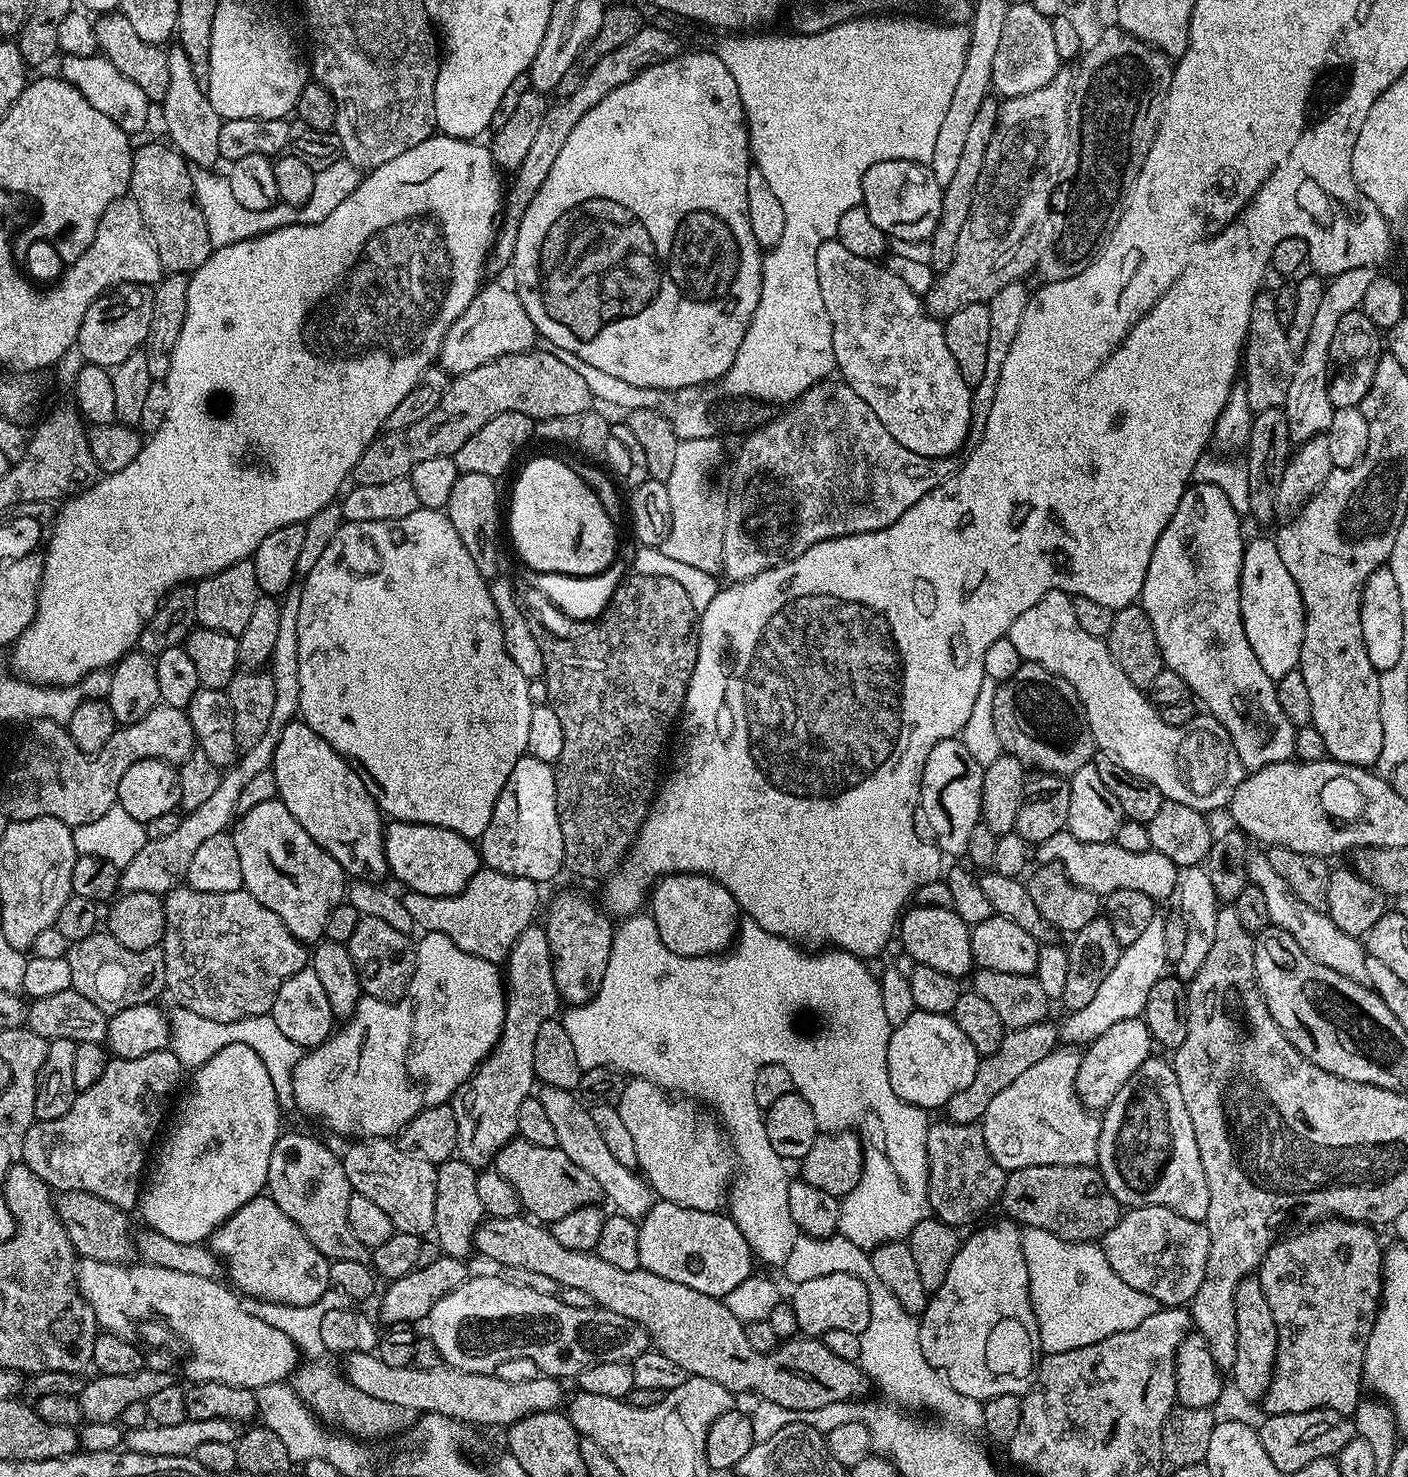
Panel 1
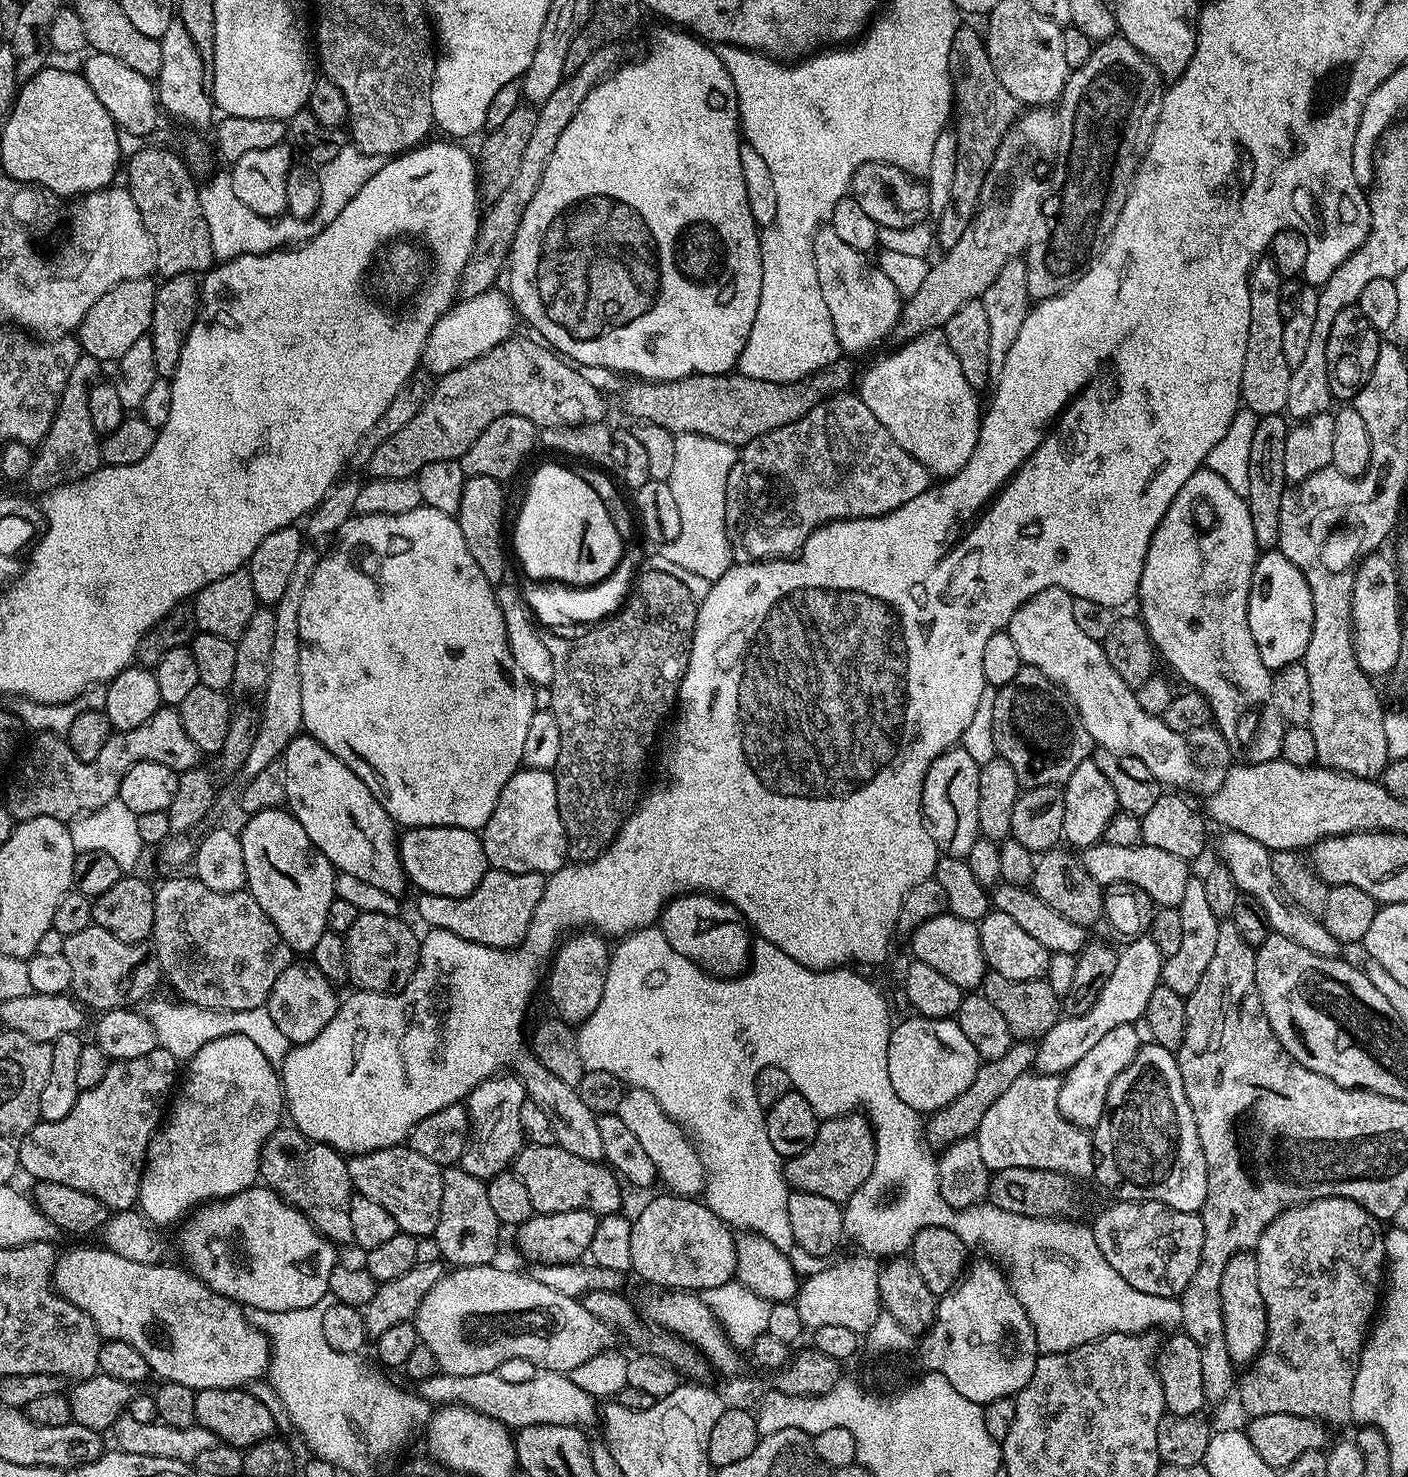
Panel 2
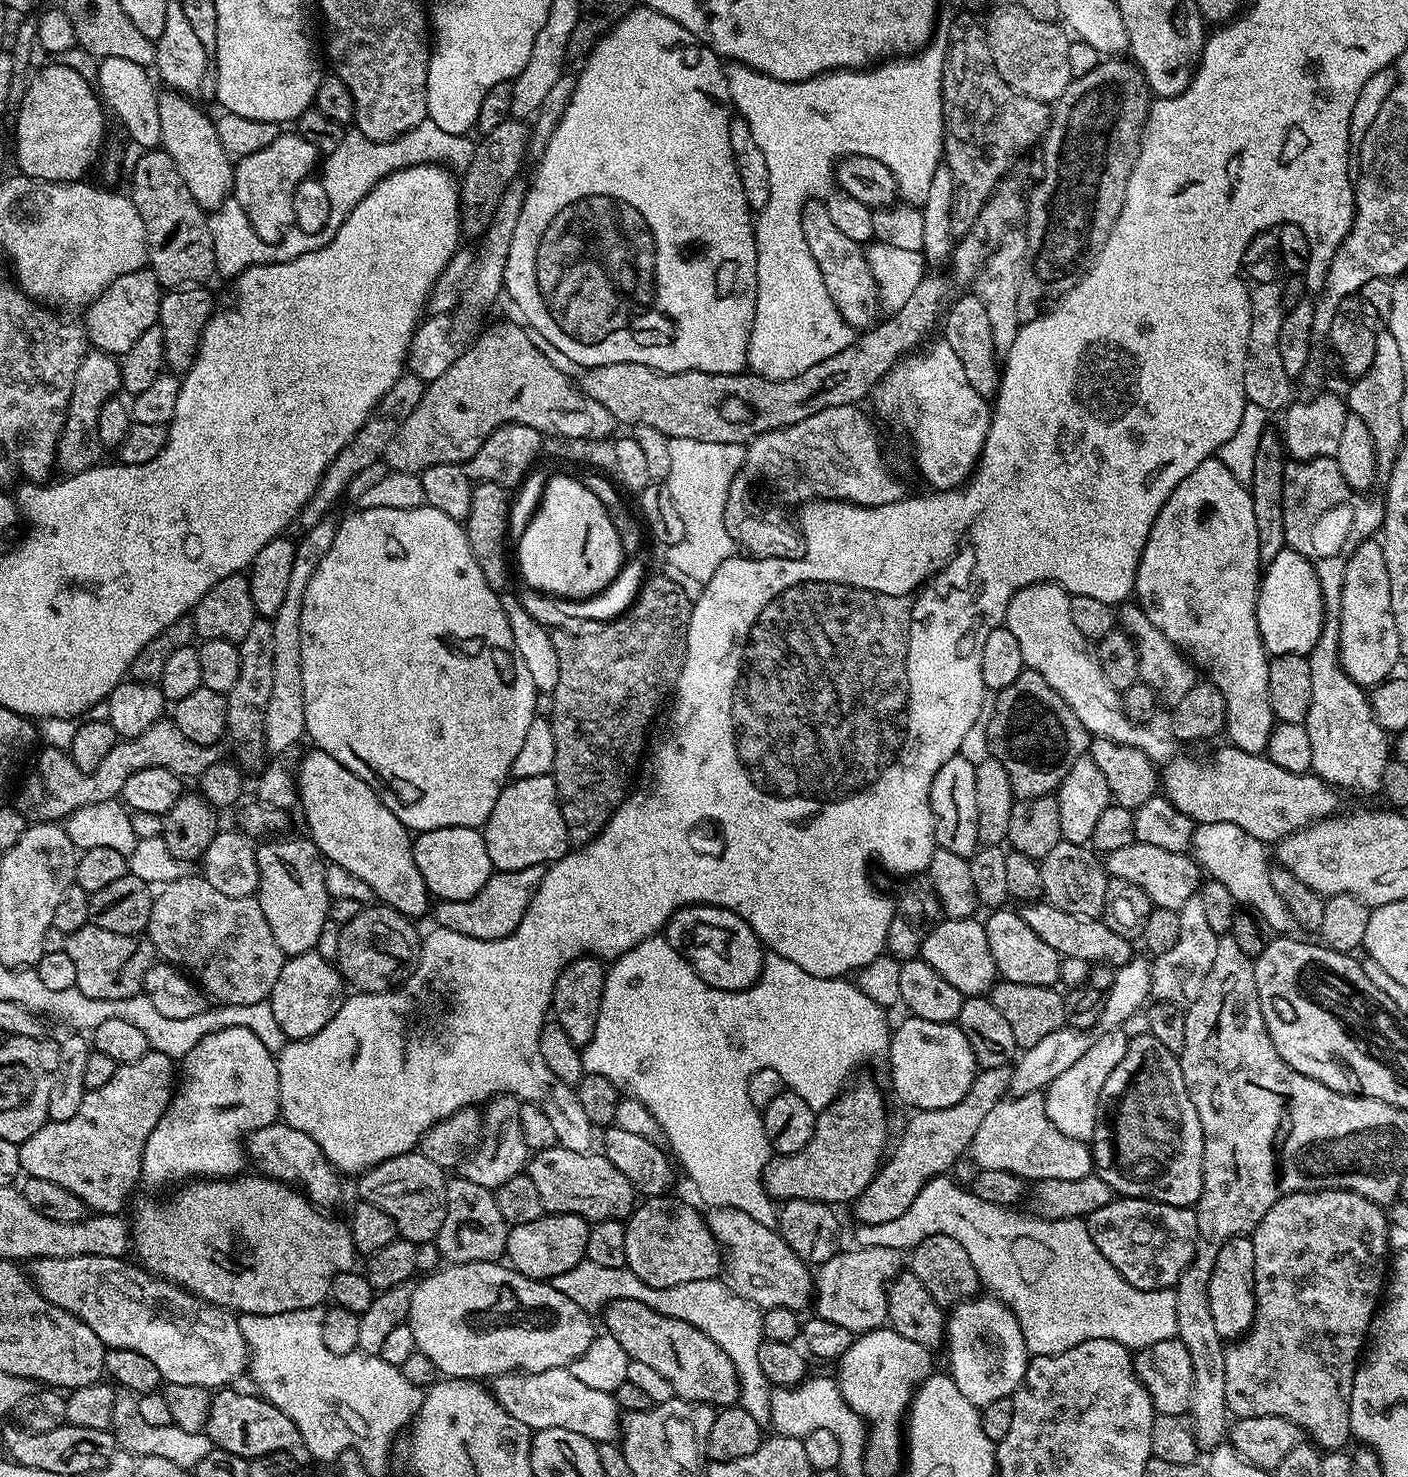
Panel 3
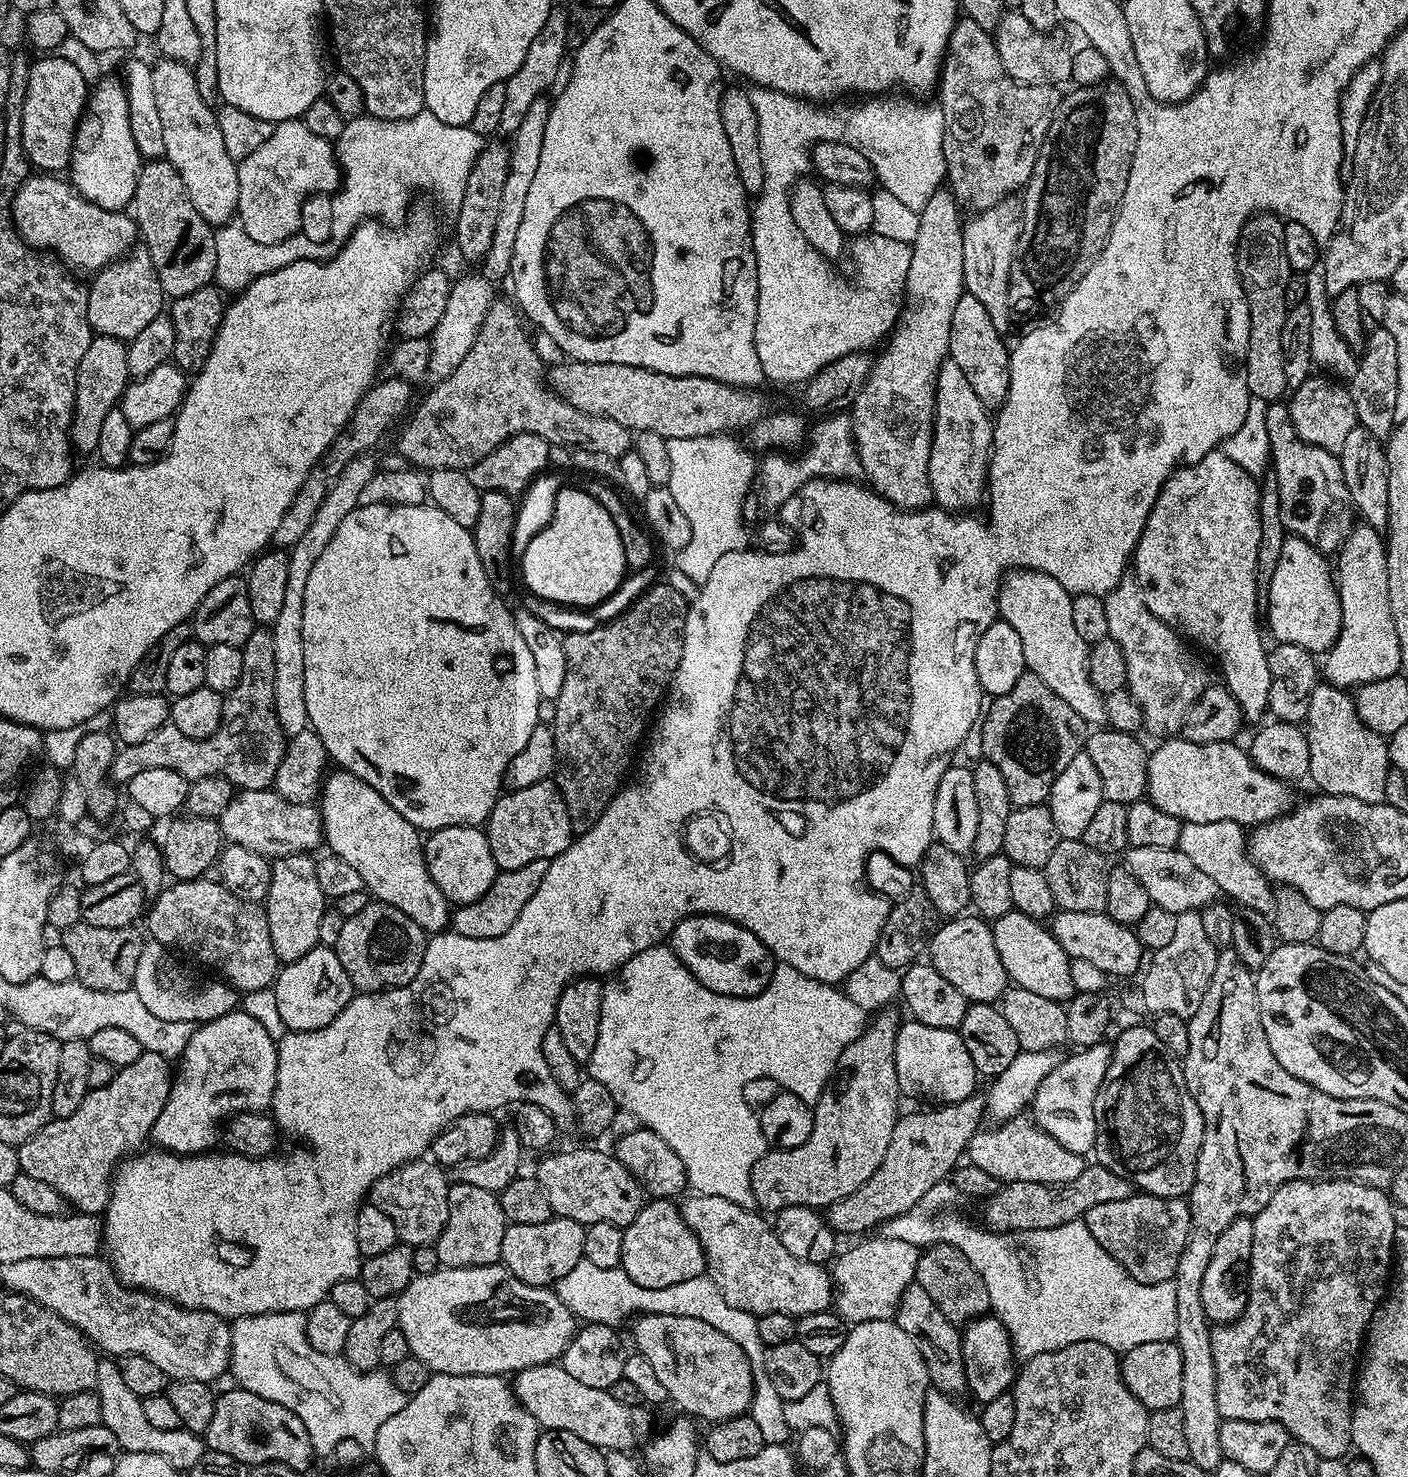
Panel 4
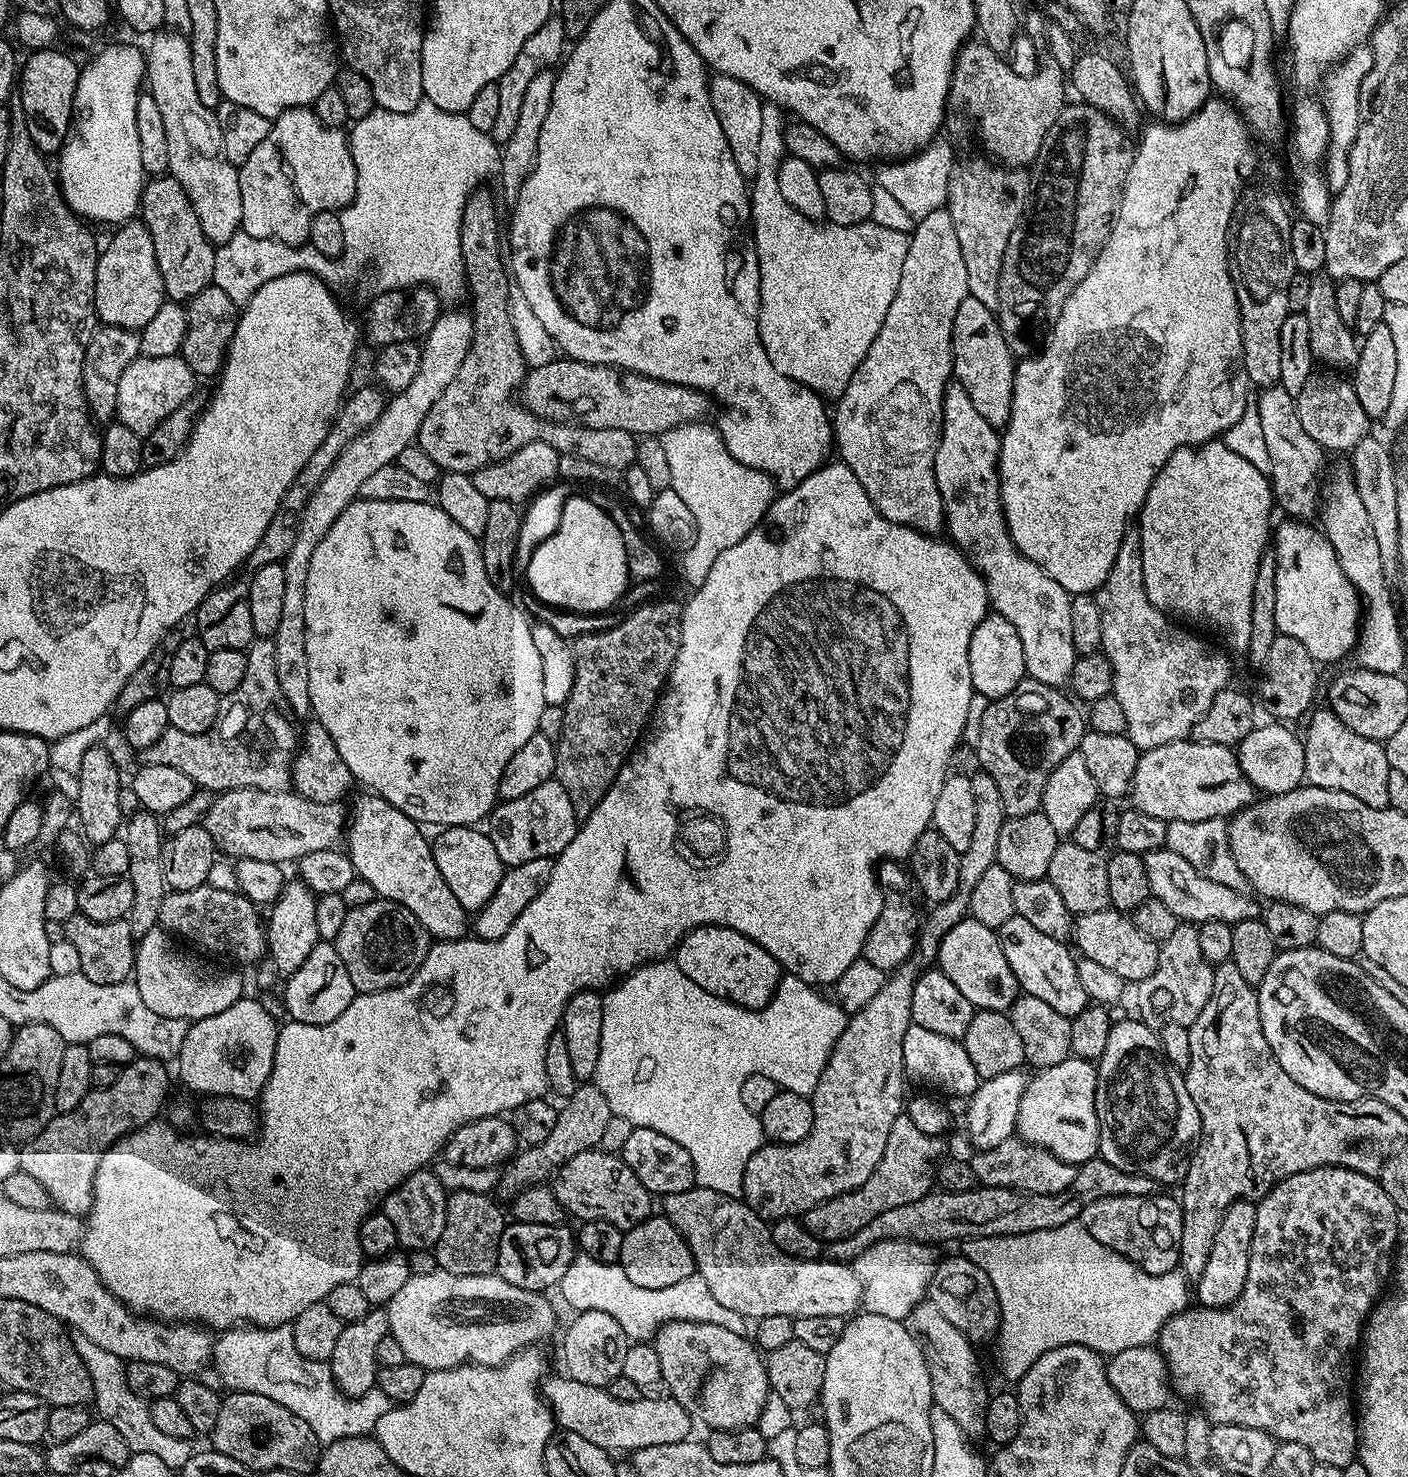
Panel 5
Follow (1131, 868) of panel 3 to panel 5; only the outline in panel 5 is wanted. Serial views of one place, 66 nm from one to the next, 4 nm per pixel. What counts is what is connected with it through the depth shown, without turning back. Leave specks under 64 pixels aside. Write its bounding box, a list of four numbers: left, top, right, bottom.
[1143,846,1261,926]

